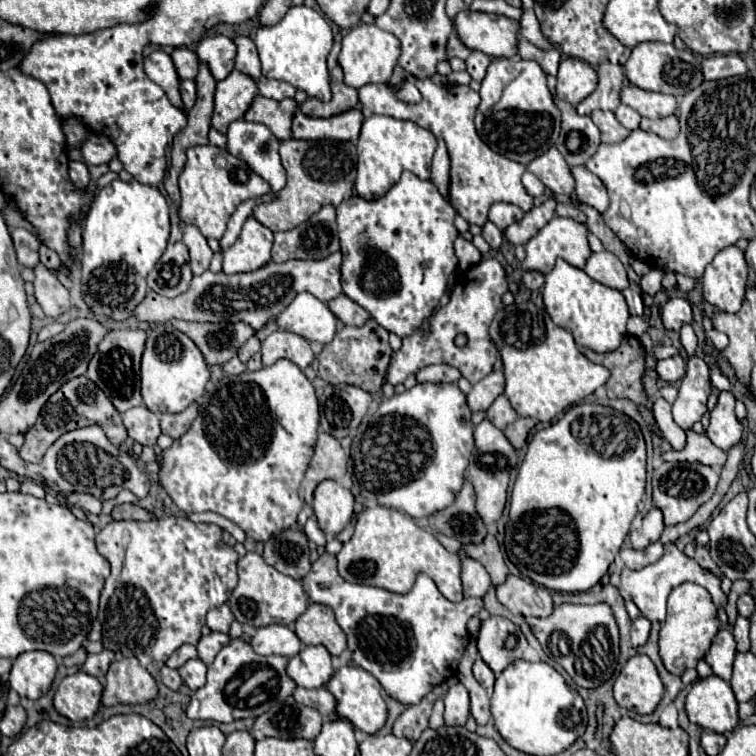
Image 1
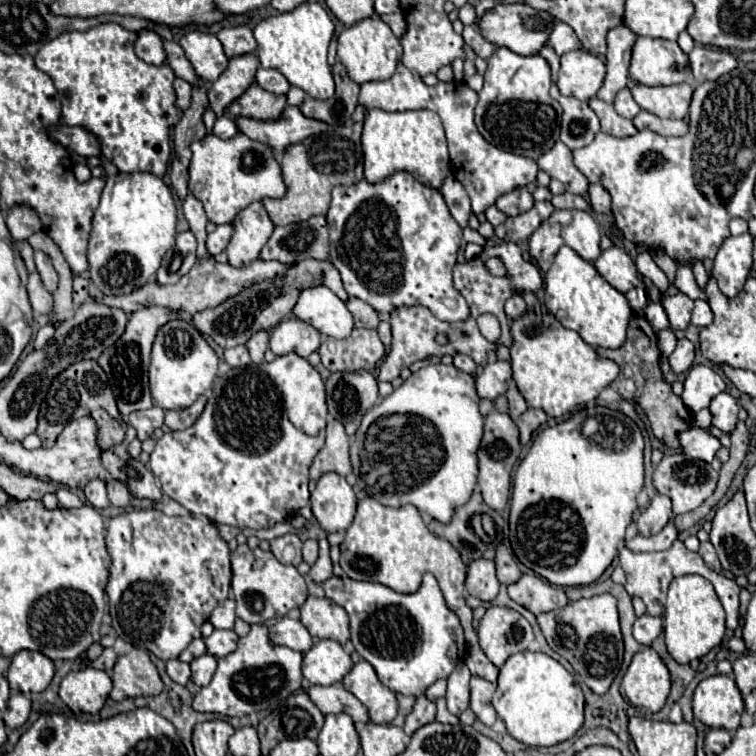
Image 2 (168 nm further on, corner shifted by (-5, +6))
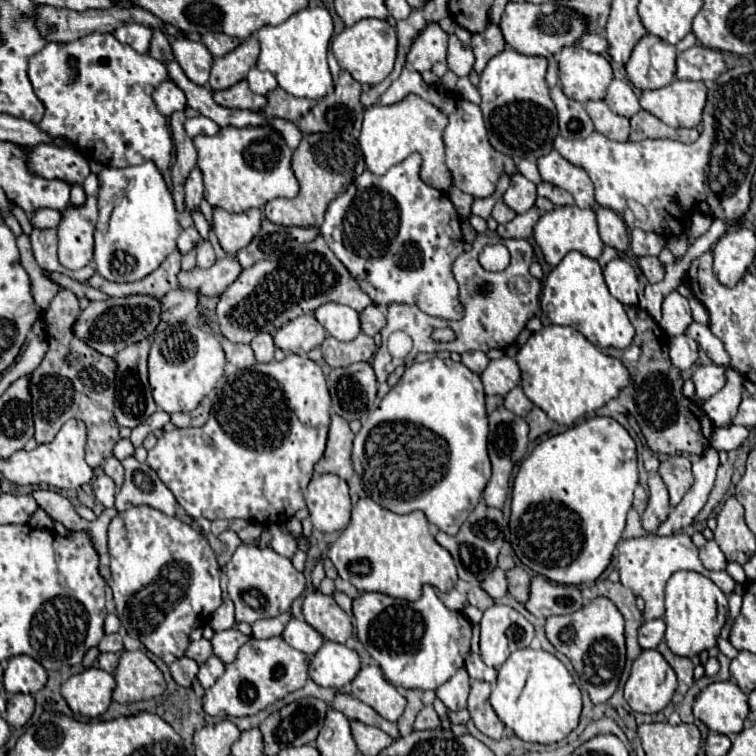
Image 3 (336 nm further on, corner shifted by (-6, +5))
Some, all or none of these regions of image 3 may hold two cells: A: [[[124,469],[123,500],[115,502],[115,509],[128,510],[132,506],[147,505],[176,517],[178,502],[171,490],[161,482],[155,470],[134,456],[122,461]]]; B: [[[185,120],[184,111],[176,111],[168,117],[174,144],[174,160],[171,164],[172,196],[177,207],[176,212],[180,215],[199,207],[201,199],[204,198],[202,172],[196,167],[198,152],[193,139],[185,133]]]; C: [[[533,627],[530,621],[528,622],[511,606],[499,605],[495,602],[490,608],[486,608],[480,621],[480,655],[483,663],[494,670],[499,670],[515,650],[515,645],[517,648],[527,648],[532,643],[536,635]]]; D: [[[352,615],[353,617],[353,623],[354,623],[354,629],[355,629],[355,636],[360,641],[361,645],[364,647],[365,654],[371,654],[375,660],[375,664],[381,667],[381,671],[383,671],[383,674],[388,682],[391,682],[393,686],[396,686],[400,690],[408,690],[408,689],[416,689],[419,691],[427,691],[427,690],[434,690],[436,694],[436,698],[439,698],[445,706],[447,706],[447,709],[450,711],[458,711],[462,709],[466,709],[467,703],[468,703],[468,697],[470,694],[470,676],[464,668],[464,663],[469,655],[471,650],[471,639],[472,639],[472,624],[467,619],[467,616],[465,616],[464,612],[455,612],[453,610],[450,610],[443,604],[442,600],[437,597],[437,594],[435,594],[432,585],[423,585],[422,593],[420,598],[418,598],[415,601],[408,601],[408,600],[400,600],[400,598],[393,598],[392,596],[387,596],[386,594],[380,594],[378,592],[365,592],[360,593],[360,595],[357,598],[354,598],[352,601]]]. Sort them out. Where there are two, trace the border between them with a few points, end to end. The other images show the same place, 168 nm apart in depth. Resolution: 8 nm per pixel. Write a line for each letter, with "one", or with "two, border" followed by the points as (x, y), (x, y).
A: one
B: two, border (196, 167), (188, 174), (183, 185), (183, 200), (187, 211)
C: one
D: two, border (463, 667), (448, 679), (434, 690)

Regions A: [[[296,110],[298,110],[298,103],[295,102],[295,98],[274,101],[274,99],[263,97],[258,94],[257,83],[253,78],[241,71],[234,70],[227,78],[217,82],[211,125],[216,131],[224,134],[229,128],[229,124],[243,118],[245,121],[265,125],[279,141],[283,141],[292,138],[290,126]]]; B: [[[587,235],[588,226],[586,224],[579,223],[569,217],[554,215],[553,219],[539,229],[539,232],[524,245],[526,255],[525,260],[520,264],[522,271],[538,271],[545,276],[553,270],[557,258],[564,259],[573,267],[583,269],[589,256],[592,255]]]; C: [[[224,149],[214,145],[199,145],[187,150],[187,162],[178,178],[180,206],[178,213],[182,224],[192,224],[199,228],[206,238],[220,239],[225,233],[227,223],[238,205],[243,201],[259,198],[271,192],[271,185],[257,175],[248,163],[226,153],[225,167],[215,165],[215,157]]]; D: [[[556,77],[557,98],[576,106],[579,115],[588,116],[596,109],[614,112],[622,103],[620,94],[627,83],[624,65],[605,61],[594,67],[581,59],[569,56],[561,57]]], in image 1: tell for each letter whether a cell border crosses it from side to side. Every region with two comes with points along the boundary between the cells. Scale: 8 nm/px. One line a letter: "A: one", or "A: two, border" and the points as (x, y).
A: two, border (257, 93), (252, 99), (252, 103), (244, 112), (243, 117)
B: one
C: one
D: two, border (596, 67), (596, 87), (576, 106)

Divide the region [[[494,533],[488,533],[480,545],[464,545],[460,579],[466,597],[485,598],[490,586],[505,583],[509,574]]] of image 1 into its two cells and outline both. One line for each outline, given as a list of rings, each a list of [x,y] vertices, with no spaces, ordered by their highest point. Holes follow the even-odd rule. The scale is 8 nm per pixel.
[[[493,532],[488,533],[480,545],[468,544],[463,546],[466,556],[479,561],[485,567],[490,575],[491,584],[495,588],[505,583],[509,574],[499,546]]]
[[[466,555],[462,558],[460,579],[462,579],[463,595],[466,597],[485,598],[492,586],[490,575],[485,567]]]

